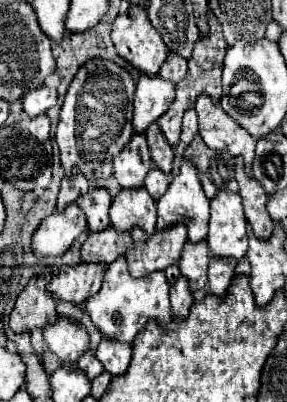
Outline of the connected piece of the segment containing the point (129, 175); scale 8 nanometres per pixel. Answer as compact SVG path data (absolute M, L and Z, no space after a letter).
M133 134L129 146L117 154L117 158L113 158L113 176L121 188L141 188L151 168L153 160L149 156L147 140L141 134Z

